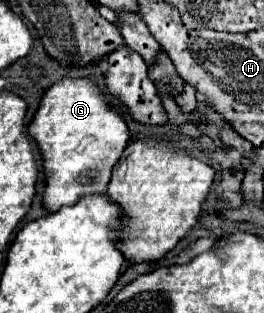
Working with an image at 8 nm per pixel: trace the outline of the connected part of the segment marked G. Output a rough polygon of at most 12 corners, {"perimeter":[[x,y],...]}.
{"perimeter":[[90,77],[44,93],[28,133],[44,207],[104,193],[130,141]]}

